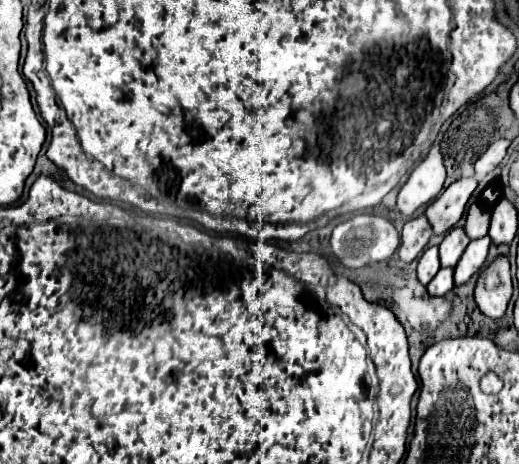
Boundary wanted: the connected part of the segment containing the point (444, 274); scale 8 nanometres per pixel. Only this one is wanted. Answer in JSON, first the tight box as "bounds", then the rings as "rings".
{"bounds":[426,269,454,297],"rings":[[[440,269],[440,271],[436,273],[436,277],[426,285],[428,293],[432,293],[432,297],[446,295],[446,293],[454,287],[452,275],[454,275],[454,269]]]}

